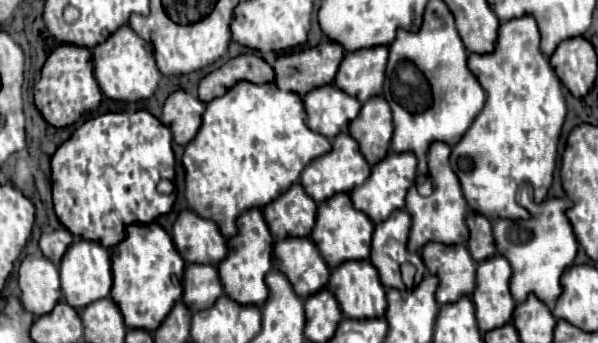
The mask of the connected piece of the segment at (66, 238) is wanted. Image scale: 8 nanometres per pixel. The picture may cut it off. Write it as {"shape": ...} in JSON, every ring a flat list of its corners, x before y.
{"shape":[[60,227,60,229,52,231,52,233,42,233,42,237,40,237,40,249,42,249,42,253,44,253,54,265,60,263,62,255,66,253,66,249,68,249,72,243,74,243,74,237,72,237,72,233,68,233,68,229,64,229,64,227]]}

